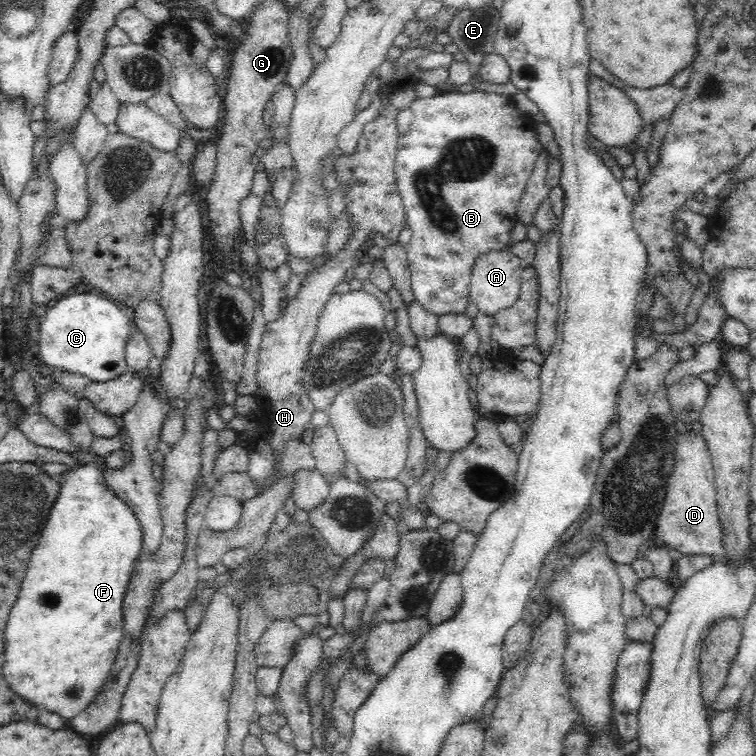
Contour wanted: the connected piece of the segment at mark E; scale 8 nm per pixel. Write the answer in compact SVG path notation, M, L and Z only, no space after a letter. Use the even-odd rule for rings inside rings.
M486 5L480 9L456 11L456 14L448 22L448 28L446 28L444 33L452 39L452 43L466 56L467 62L470 63L472 73L477 78L480 78L479 66L483 63L484 58L488 54L494 53L494 44L499 25L500 12L490 5Z

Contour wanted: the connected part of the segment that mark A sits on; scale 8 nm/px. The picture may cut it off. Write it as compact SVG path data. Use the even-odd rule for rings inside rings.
M506 249L482 254L476 260L472 268L469 298L476 304L479 312L494 316L499 310L512 306L518 300L522 289L523 267L520 257Z

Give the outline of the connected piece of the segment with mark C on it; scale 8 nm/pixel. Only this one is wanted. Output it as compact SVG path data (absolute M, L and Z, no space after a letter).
M75 290L48 306L43 319L39 321L39 356L44 364L62 368L63 371L82 374L91 381L107 381L130 370L125 359L125 346L135 328L130 326L128 314L116 301L89 291Z

